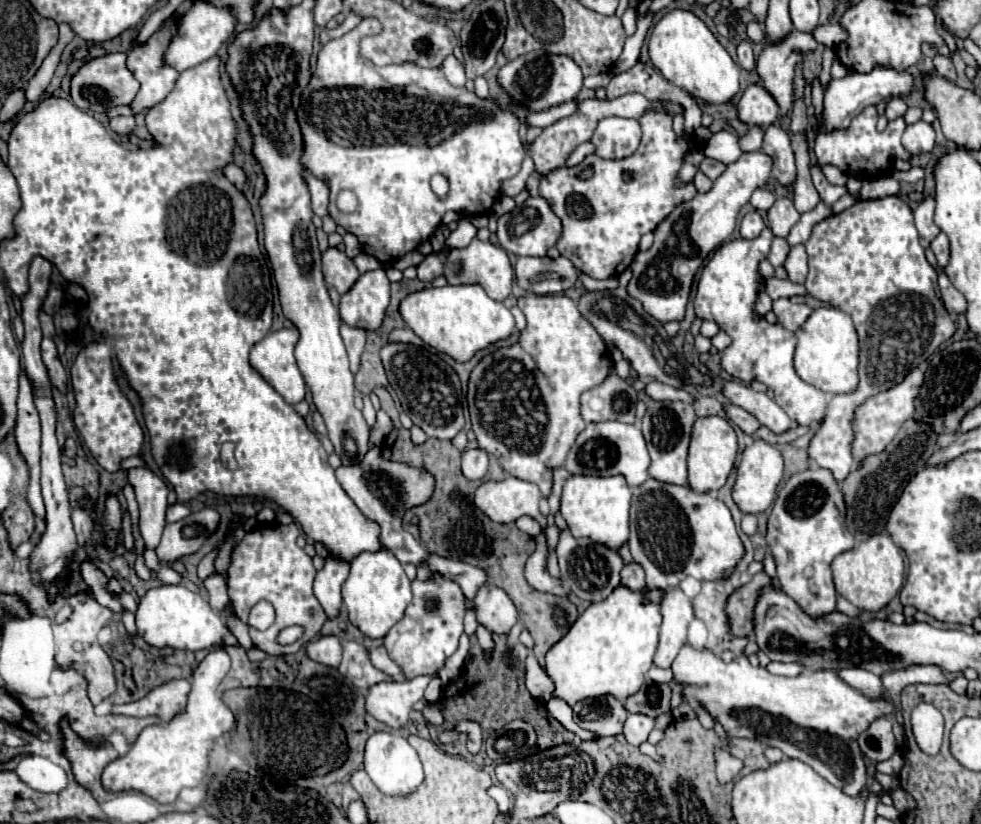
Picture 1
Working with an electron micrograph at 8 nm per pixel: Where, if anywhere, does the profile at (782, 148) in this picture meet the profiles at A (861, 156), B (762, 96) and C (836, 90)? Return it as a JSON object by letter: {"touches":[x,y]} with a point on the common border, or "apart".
{"A":"apart","B":{"touches":[771,123]},"C":"apart"}

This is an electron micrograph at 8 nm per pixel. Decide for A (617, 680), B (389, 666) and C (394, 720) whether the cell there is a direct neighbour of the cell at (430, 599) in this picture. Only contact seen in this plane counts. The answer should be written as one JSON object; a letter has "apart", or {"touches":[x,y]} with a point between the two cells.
{"A":"apart","B":{"touches":[394,660]},"C":{"touches":[416,676]}}

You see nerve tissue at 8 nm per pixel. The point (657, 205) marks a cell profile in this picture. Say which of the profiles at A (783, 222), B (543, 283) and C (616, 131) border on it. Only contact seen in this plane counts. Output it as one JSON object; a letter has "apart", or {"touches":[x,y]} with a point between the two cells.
{"A":"apart","B":{"touches":[570,261]},"C":{"touches":[629,155]}}

